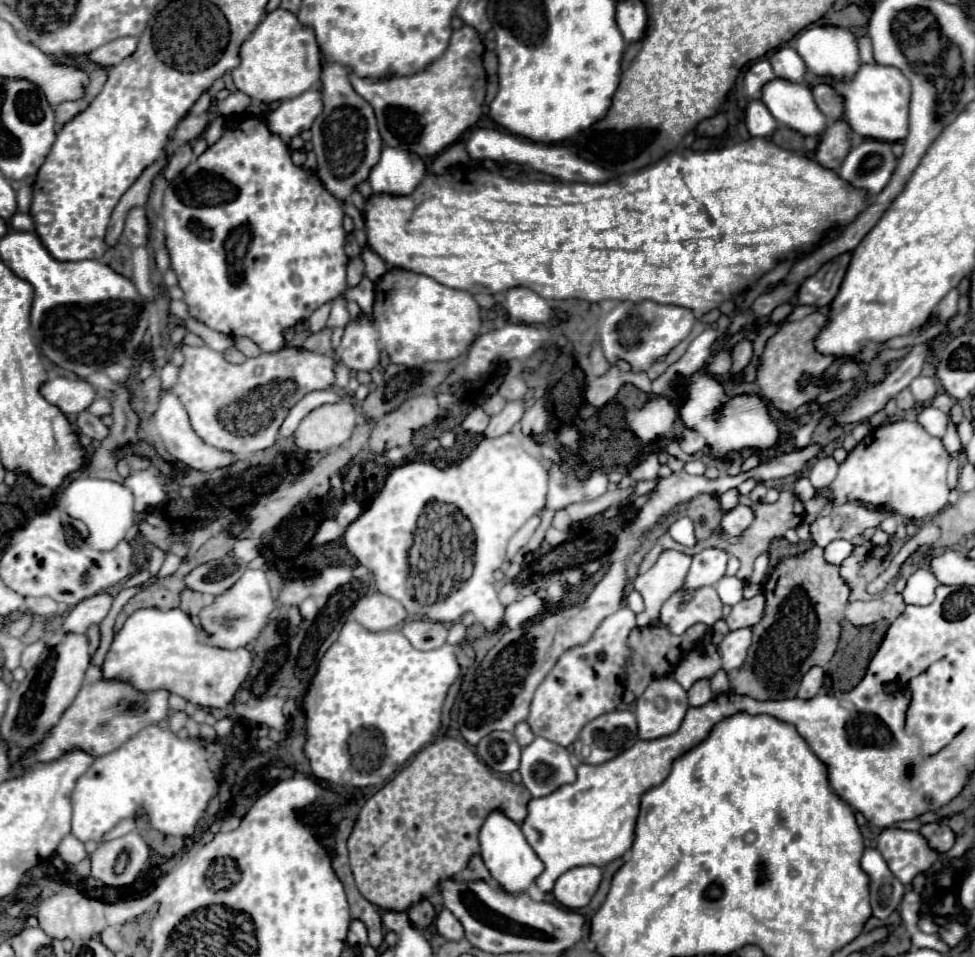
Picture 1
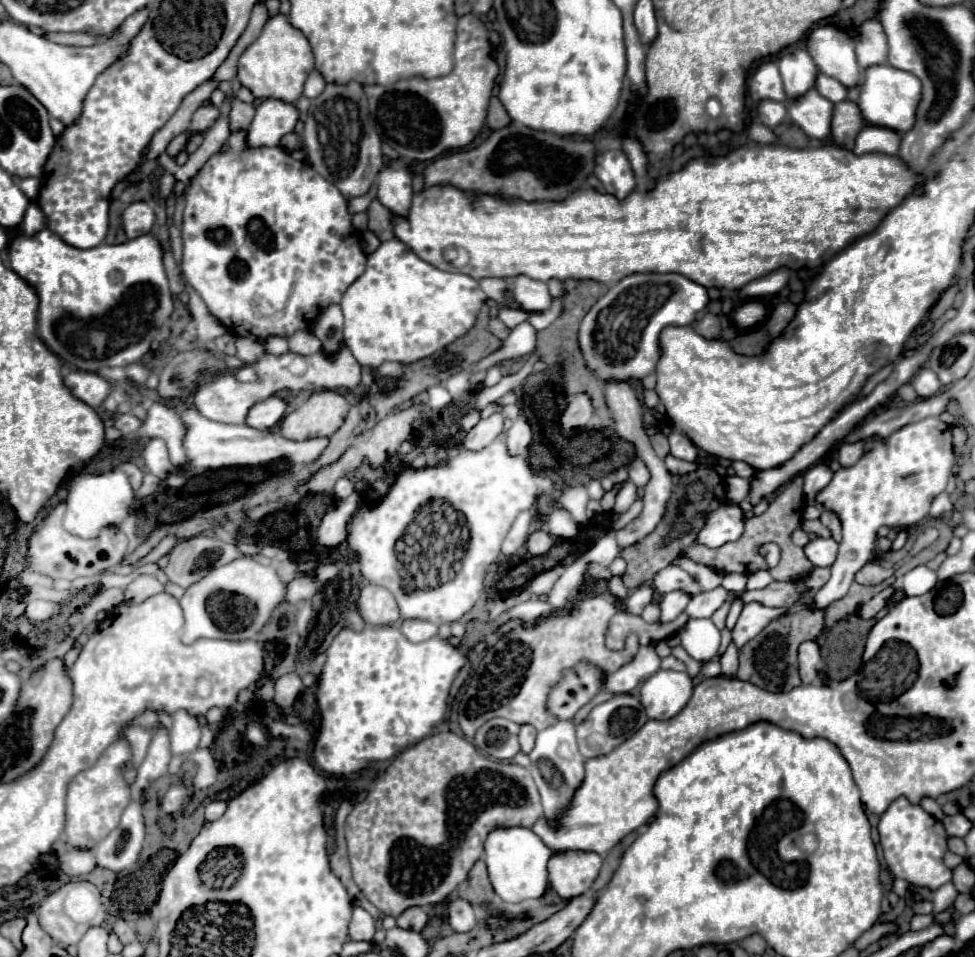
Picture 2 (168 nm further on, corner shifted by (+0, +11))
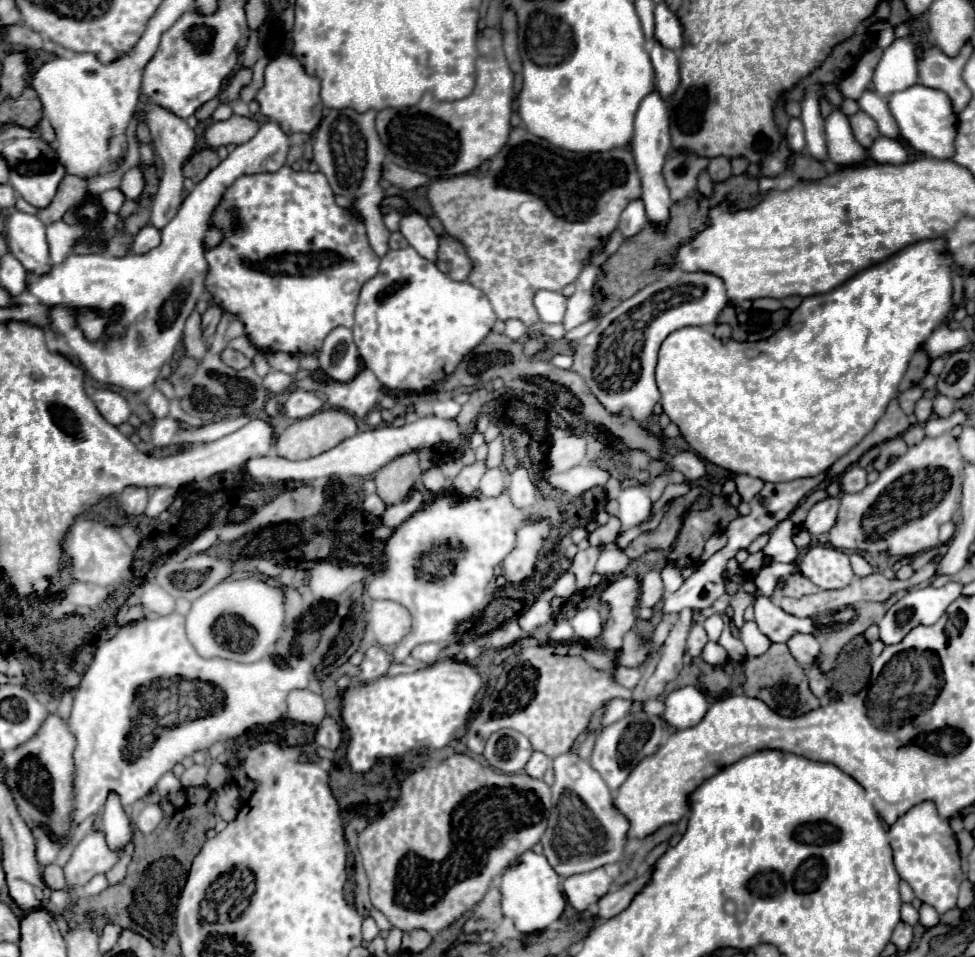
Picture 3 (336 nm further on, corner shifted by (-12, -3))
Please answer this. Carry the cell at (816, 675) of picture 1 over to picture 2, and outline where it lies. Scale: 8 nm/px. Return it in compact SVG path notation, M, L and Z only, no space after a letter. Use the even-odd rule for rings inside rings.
M806 640L798 648L798 660L800 660L800 678L802 684L810 684L818 676L818 668L822 664L820 648L816 642Z

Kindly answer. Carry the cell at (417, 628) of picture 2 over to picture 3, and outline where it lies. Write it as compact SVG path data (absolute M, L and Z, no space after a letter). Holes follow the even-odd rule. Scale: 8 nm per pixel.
M420 644L412 650L412 656L420 662L426 662L426 664L432 664L438 660L438 654L440 654L440 644Z

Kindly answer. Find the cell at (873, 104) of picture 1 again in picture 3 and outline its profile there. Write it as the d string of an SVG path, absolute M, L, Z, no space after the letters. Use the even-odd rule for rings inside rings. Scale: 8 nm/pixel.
M914 84L906 90L894 92L888 98L890 112L900 128L900 138L908 142L914 150L938 158L948 160L954 154L954 138L956 138L956 114L952 112L952 104L944 92L934 88L924 88L922 84Z

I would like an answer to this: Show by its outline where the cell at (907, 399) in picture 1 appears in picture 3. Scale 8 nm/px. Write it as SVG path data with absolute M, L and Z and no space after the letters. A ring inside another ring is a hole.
M922 396L922 398L916 402L914 416L916 416L916 420L918 420L920 424L928 422L928 420L932 418L932 400L930 400L930 398L926 398L926 396Z

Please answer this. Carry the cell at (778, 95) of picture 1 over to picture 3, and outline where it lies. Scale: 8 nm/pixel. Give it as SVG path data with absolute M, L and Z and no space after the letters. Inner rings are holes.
M834 110L826 120L826 146L828 146L828 158L838 166L852 166L866 158L866 150L856 144L848 116L842 110Z

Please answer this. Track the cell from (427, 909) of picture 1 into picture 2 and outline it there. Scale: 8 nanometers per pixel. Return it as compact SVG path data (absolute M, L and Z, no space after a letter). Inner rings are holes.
M408 908L404 914L396 918L396 926L412 932L420 932L428 922L428 914L424 908Z

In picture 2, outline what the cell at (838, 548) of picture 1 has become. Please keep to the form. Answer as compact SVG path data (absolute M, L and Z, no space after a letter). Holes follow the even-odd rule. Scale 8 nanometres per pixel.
M814 538L804 546L804 554L806 558L814 564L814 566L832 566L838 554L838 544L832 538Z

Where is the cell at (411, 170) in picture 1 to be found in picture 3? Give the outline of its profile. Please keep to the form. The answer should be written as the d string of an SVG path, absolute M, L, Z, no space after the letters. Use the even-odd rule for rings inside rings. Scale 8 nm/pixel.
M408 212L400 220L400 232L408 240L408 244L424 258L436 262L436 250L438 250L438 236L428 226L426 218L418 212Z

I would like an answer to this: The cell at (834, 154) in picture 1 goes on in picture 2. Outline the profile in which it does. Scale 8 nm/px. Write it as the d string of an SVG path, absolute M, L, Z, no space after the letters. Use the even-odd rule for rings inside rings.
M852 100L838 102L834 106L834 116L832 116L832 142L852 150L854 140L858 132L864 126L864 118L860 114L860 108Z

